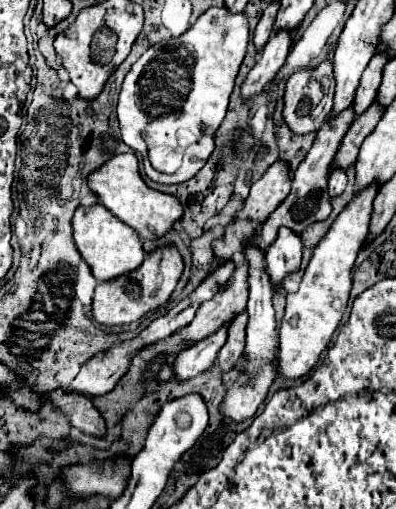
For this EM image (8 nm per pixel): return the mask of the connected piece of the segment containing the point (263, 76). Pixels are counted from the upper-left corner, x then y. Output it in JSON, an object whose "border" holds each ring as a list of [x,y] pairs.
{"border":[[[277,29],[271,39],[267,41],[267,45],[263,47],[263,51],[257,57],[255,67],[249,71],[241,93],[245,99],[253,99],[253,95],[257,95],[275,75],[277,71],[283,67],[289,49],[293,45],[293,31],[285,31],[285,29]]]}

